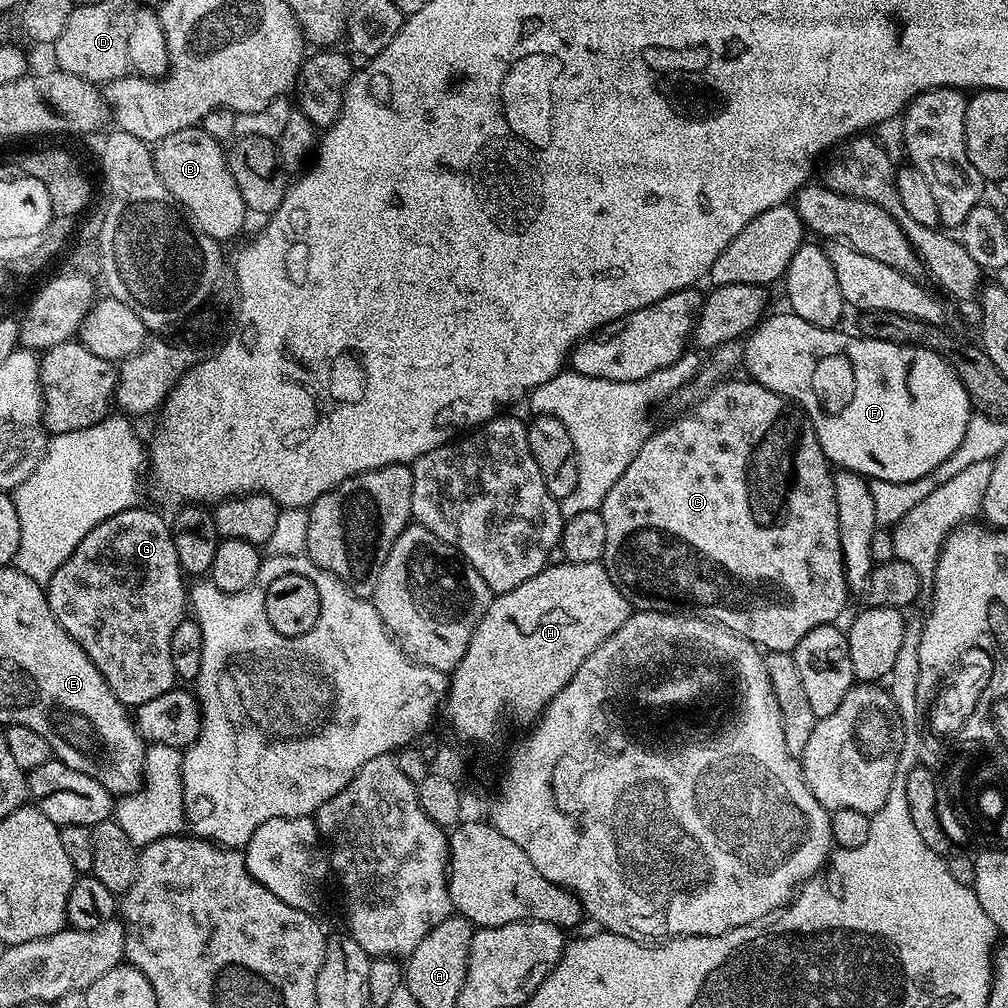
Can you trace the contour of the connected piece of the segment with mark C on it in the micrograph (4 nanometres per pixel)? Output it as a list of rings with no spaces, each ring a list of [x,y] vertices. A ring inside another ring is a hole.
[[[743,378],[744,380],[732,379],[725,379],[723,382],[717,383],[715,386],[707,389],[701,395],[704,397],[689,412],[682,413],[677,420],[670,421],[665,428],[657,427],[649,435],[647,442],[638,450],[638,454],[634,454],[634,462],[630,462],[630,466],[626,466],[626,474],[622,474],[622,478],[618,478],[618,482],[614,482],[614,486],[610,486],[610,494],[606,494],[602,506],[598,510],[602,522],[606,522],[606,550],[604,551],[602,563],[604,569],[610,574],[614,586],[618,586],[618,590],[622,590],[622,594],[627,598],[629,605],[633,609],[643,610],[645,612],[675,612],[677,614],[692,614],[697,612],[707,619],[715,620],[723,628],[729,628],[730,631],[744,636],[751,644],[755,644],[761,650],[791,653],[798,646],[798,642],[802,642],[802,638],[806,638],[806,634],[810,634],[810,630],[814,630],[823,624],[831,624],[839,621],[840,611],[847,606],[848,596],[850,597],[850,590],[844,578],[842,542],[838,542],[838,502],[834,502],[834,482],[832,481],[834,472],[828,460],[824,457],[824,451],[818,442],[816,431],[813,430],[812,424],[807,416],[792,401],[786,400],[783,396],[774,394],[770,390],[766,390],[766,386],[756,383],[751,378]]]

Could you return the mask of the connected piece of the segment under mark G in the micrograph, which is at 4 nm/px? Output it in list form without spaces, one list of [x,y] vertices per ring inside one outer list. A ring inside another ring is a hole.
[[[137,506],[122,510],[118,514],[106,518],[98,526],[94,526],[94,530],[90,530],[90,534],[86,534],[86,538],[82,538],[82,542],[78,542],[74,554],[70,554],[70,558],[66,558],[66,562],[62,562],[62,566],[58,566],[58,570],[54,570],[54,578],[50,578],[50,582],[46,586],[48,605],[54,618],[58,618],[58,622],[66,630],[66,634],[70,634],[70,638],[74,638],[74,642],[78,642],[78,646],[82,646],[82,650],[86,650],[90,662],[94,662],[94,666],[98,666],[98,670],[102,674],[102,678],[106,678],[110,690],[114,690],[114,694],[126,706],[145,704],[150,702],[150,698],[158,698],[158,694],[166,694],[170,689],[177,687],[178,677],[174,670],[174,662],[170,658],[170,638],[174,634],[174,630],[178,630],[178,626],[186,619],[186,609],[190,604],[190,592],[186,584],[184,588],[184,579],[186,579],[186,573],[178,562],[178,550],[174,550],[171,523],[167,519],[163,520],[158,513],[151,512],[150,509],[143,508],[143,506]]]

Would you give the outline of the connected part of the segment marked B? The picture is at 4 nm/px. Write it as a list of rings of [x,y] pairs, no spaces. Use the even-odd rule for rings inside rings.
[[[200,126],[178,130],[155,145],[154,159],[158,178],[162,178],[173,201],[187,213],[191,223],[199,231],[218,242],[225,242],[224,240],[234,239],[243,230],[244,219],[249,219],[250,213],[248,207],[242,202],[242,194],[238,194],[238,182],[234,182],[234,178],[230,174],[226,148],[221,141],[210,138],[210,134],[206,134],[203,127]]]

